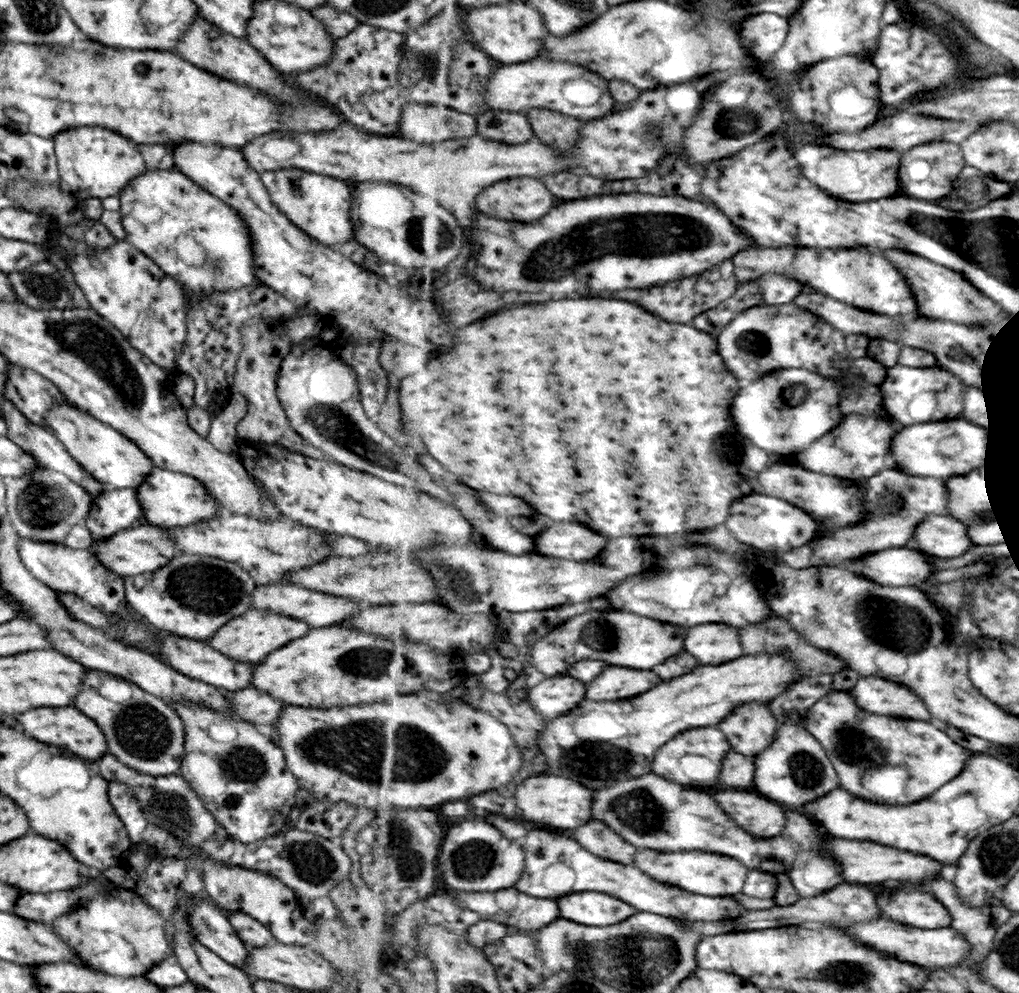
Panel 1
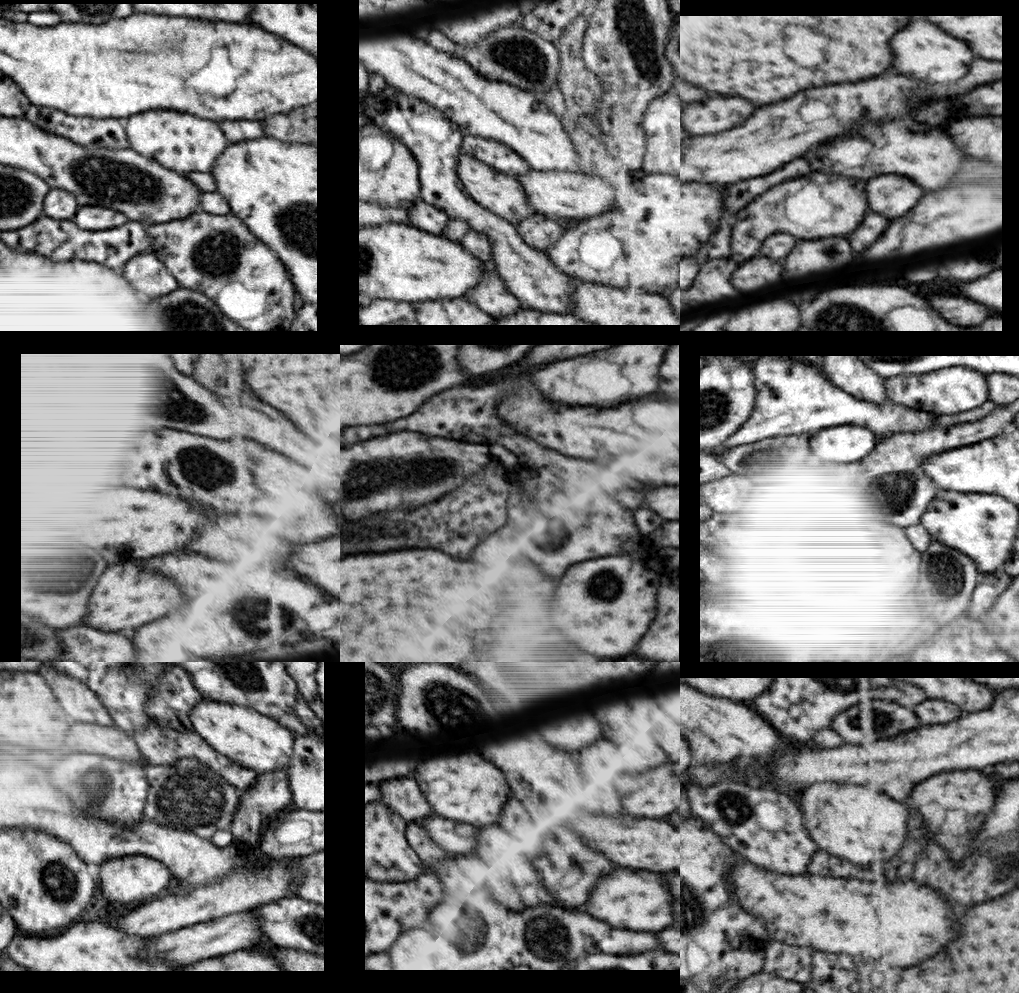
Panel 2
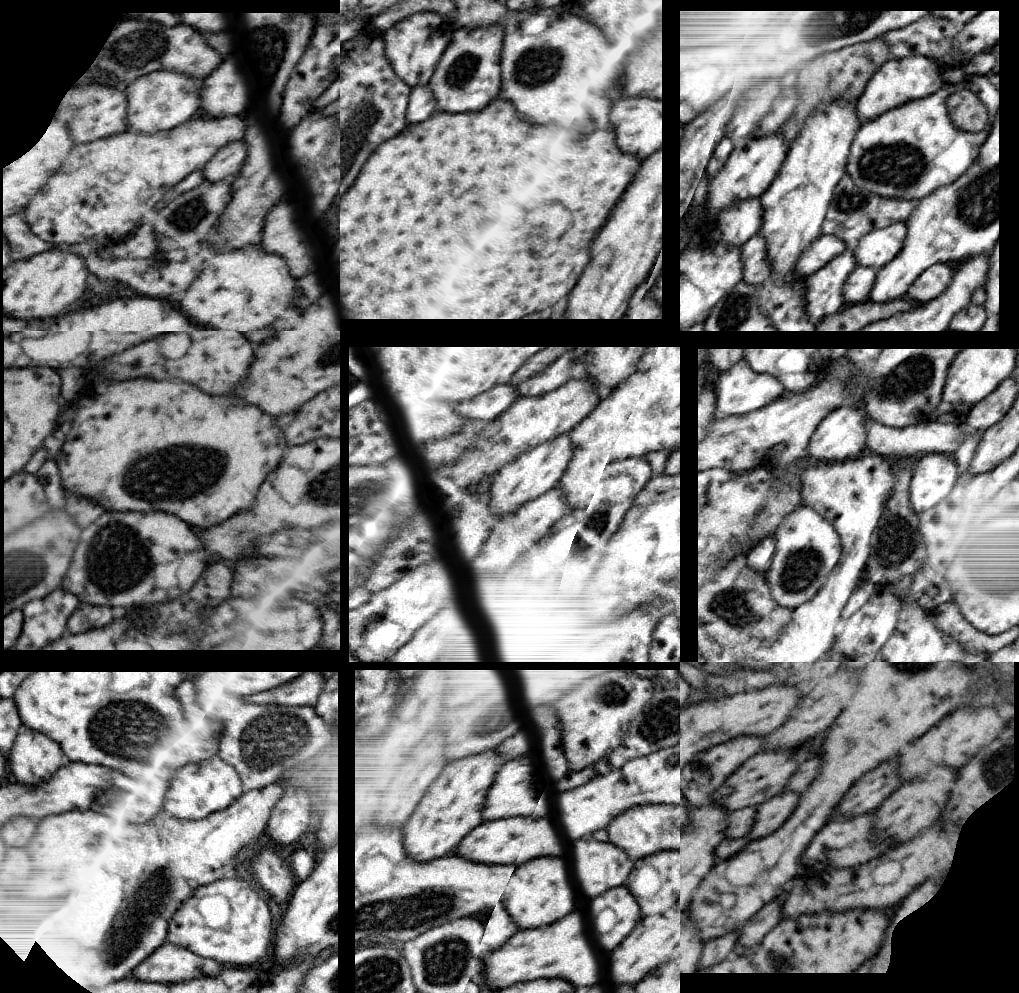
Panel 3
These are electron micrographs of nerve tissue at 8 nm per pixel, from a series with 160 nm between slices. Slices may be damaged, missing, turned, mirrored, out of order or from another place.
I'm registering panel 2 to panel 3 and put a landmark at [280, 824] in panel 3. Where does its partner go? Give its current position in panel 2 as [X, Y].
[145, 863]

